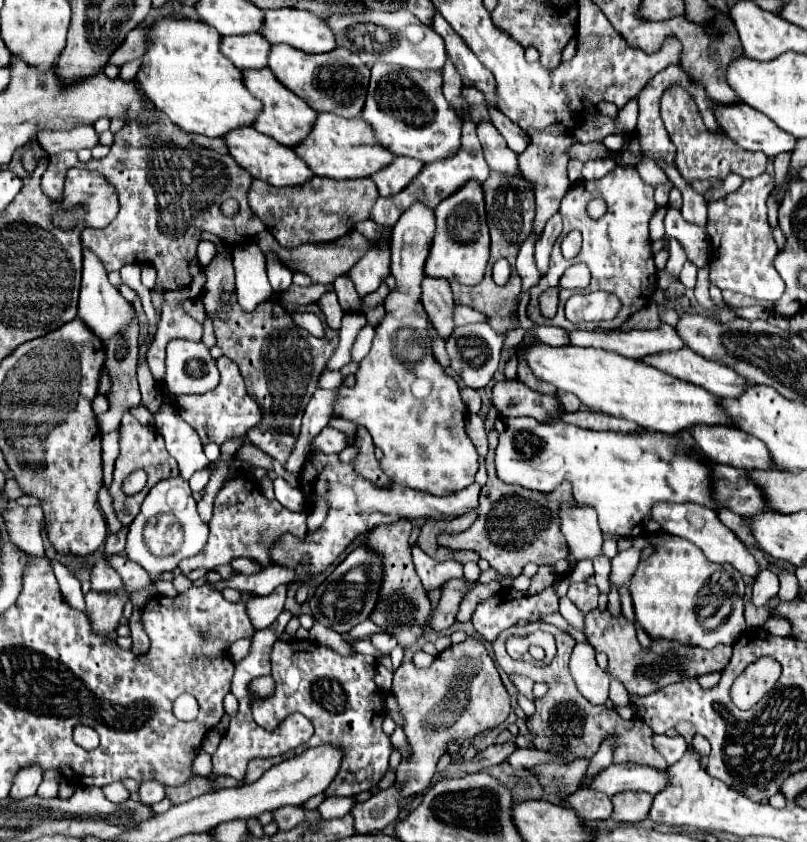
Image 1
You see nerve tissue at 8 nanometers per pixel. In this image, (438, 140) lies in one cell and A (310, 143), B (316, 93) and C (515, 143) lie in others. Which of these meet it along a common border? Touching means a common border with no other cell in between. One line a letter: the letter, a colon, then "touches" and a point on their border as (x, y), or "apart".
A: touches (374, 136)
B: touches (367, 90)
C: apart

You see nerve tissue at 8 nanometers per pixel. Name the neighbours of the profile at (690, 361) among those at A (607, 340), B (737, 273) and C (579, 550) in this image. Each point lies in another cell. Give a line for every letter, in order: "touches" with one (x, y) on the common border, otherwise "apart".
A: touches (661, 351)
B: apart
C: apart

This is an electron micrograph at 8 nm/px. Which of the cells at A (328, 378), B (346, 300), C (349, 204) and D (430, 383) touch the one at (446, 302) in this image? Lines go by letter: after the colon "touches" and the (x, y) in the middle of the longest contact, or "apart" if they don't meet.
A: apart
B: apart
C: apart
D: touches (420, 300)

